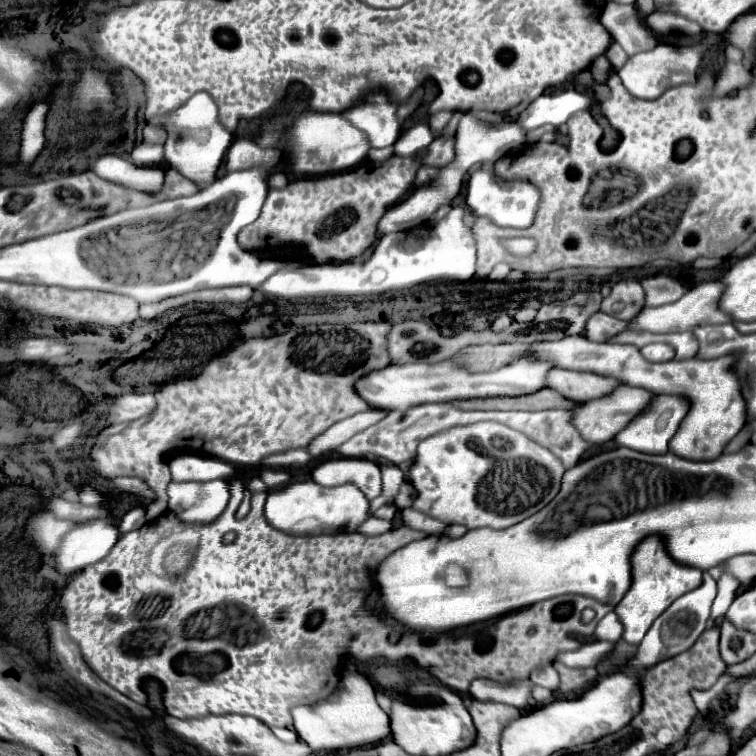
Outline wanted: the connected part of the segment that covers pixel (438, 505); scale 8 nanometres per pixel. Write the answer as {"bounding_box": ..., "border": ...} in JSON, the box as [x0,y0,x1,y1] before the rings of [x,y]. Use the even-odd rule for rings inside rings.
{"bounding_box":[406,422,564,528],"border":[[[478,422],[468,426],[452,426],[430,438],[424,438],[416,450],[416,458],[406,472],[406,482],[418,492],[412,508],[420,510],[444,524],[466,524],[468,528],[508,528],[522,522],[544,508],[560,490],[564,474],[562,462],[518,430],[500,422]]]}

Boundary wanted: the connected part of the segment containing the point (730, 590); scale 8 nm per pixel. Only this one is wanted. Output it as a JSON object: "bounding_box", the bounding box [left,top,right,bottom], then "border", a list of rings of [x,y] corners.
{"bounding_box":[710,574,738,622],"border":[[[724,574],[718,582],[718,596],[714,600],[712,614],[710,614],[712,622],[720,622],[726,616],[732,600],[736,598],[736,590],[738,590],[738,582],[734,582],[728,574]]]}

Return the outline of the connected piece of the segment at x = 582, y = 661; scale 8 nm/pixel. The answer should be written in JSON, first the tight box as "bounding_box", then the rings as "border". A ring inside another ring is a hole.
{"bounding_box":[556,641,616,668],"border":[[[595,641],[582,644],[578,650],[570,650],[556,656],[556,662],[568,668],[588,668],[602,662],[610,652],[614,652],[616,644],[607,641]]]}

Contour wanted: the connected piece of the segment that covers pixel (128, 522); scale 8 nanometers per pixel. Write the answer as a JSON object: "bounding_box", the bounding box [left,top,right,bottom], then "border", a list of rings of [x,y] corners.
{"bounding_box":[118,506,148,534],"border":[[[136,506],[136,508],[132,508],[132,510],[122,518],[118,530],[120,530],[122,534],[126,534],[126,532],[130,532],[130,530],[136,530],[136,528],[144,526],[146,522],[148,522],[148,520],[146,520],[146,508],[144,508],[144,506]]]}

